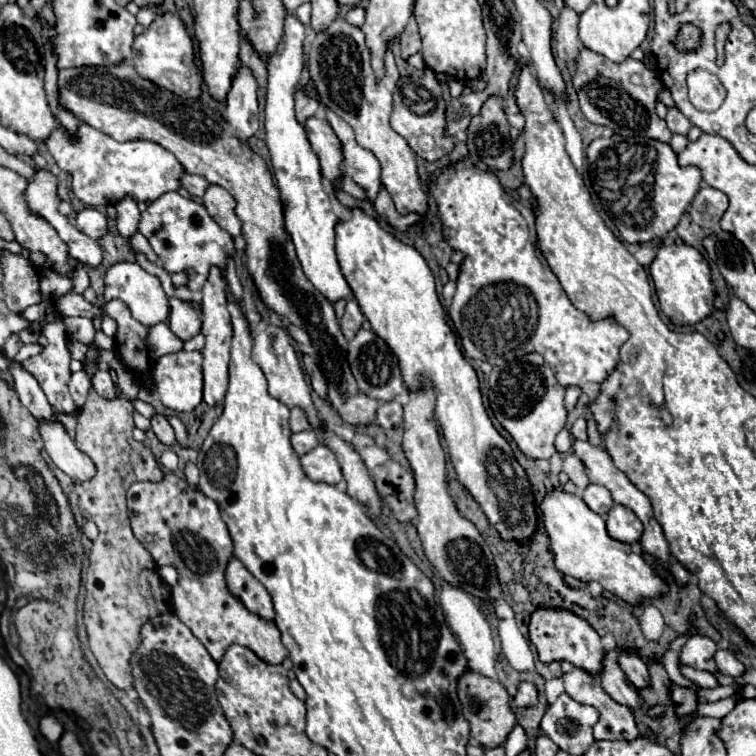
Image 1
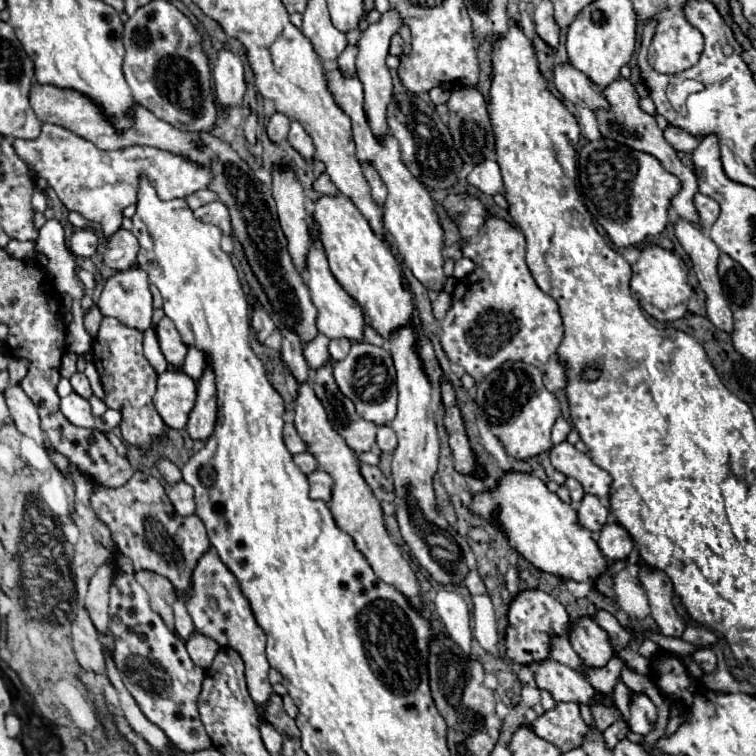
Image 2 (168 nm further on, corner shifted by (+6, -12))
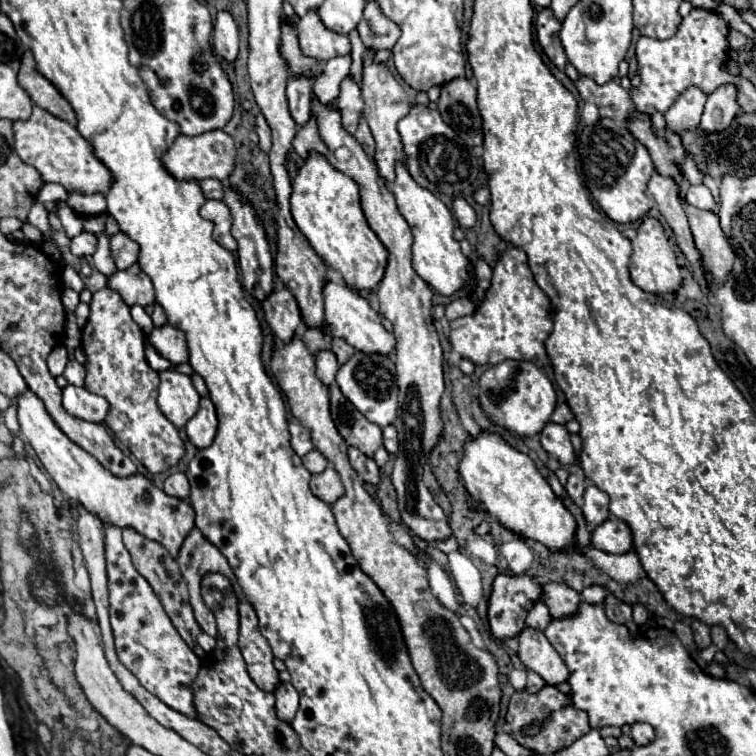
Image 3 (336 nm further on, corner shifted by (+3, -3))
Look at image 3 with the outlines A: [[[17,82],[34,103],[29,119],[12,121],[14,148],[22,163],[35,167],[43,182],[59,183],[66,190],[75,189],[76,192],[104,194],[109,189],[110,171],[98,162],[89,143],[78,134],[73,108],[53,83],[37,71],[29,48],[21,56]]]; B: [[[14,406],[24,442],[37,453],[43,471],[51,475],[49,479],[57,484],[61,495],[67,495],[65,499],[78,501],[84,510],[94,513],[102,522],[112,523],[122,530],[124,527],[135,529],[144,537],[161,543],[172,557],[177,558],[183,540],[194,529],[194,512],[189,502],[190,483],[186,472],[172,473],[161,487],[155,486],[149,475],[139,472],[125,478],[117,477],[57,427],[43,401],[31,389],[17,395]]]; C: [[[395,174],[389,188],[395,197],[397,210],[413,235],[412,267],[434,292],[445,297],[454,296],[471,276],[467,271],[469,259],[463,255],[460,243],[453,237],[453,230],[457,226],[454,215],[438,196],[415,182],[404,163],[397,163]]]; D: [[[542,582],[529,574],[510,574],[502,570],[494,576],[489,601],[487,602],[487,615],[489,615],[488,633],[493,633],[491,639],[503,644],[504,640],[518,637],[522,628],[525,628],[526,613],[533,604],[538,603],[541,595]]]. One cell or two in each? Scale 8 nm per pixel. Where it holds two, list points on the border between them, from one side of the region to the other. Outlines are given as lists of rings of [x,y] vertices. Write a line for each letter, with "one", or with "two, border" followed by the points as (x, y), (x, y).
A: two, border (34, 105), (37, 104), (74, 126)
B: two, border (161, 486), (170, 496), (188, 501)
C: one
D: one

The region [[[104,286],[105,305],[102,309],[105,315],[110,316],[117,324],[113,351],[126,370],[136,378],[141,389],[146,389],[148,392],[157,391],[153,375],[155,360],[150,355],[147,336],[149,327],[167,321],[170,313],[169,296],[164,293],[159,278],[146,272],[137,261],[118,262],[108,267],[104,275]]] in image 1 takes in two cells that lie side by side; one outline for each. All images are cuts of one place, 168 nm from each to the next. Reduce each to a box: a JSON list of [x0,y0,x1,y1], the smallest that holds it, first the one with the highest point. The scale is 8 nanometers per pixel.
[[104,261,170,327],[102,300,157,392]]

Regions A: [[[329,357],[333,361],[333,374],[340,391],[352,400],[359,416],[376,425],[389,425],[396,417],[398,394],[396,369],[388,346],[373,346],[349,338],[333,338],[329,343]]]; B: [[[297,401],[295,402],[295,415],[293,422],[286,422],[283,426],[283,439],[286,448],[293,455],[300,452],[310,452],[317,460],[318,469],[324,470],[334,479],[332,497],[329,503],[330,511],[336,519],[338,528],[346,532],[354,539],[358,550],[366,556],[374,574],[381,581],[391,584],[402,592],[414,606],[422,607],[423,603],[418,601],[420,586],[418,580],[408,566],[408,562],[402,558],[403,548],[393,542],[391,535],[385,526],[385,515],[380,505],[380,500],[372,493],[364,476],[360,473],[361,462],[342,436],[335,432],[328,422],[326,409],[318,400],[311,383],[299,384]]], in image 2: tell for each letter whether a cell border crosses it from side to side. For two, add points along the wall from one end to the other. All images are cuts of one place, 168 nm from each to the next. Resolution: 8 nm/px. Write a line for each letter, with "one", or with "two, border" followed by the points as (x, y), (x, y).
A: two, border (353, 341), (346, 355), (341, 359), (333, 361)
B: two, border (293, 422), (295, 430), (305, 444), (306, 450)

